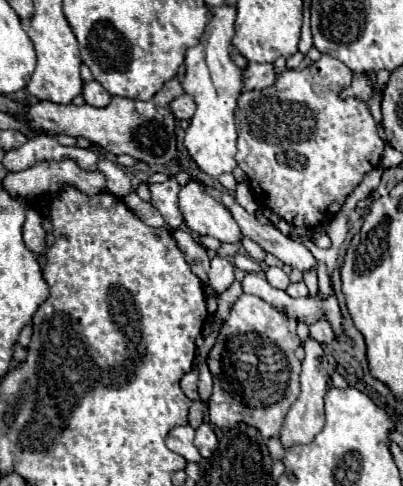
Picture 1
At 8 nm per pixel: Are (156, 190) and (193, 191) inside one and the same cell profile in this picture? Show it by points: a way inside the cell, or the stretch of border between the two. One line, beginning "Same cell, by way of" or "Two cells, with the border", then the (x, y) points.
Two cells, with the border (181, 185), (178, 198), (179, 209), (180, 212), (182, 212), (183, 214), (184, 223)

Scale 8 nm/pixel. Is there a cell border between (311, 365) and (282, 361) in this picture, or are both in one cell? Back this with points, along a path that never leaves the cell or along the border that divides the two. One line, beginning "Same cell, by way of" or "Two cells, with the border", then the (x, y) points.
Two cells, with the border (280, 439), (288, 410), (296, 402), (301, 392), (299, 381), (301, 361)

